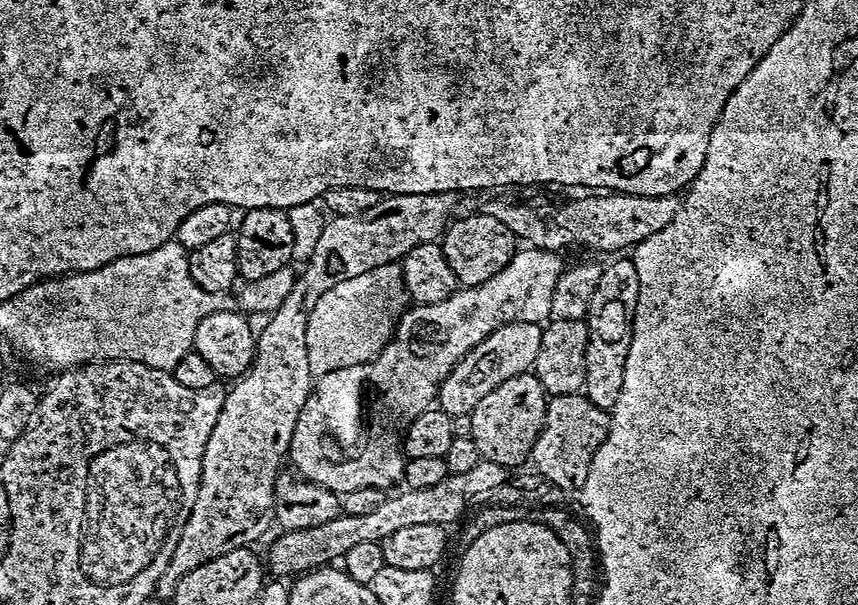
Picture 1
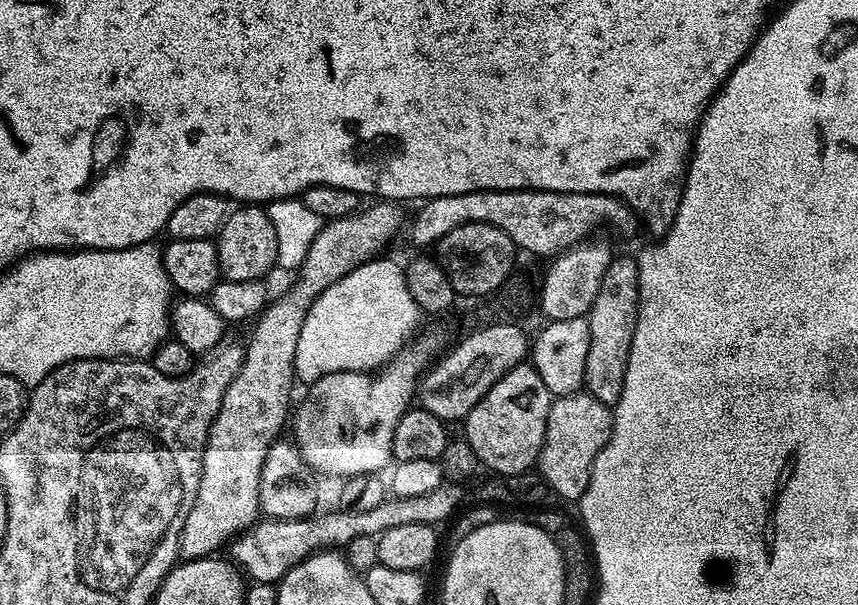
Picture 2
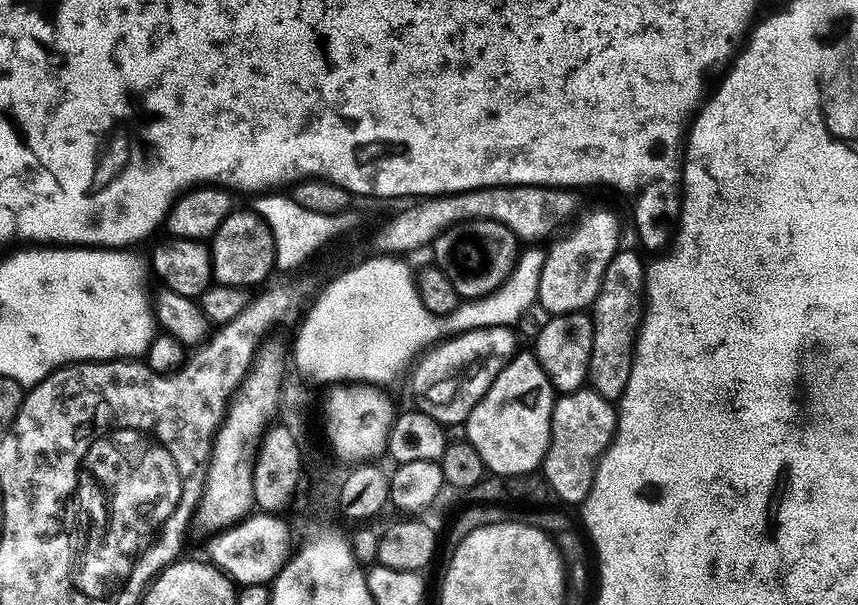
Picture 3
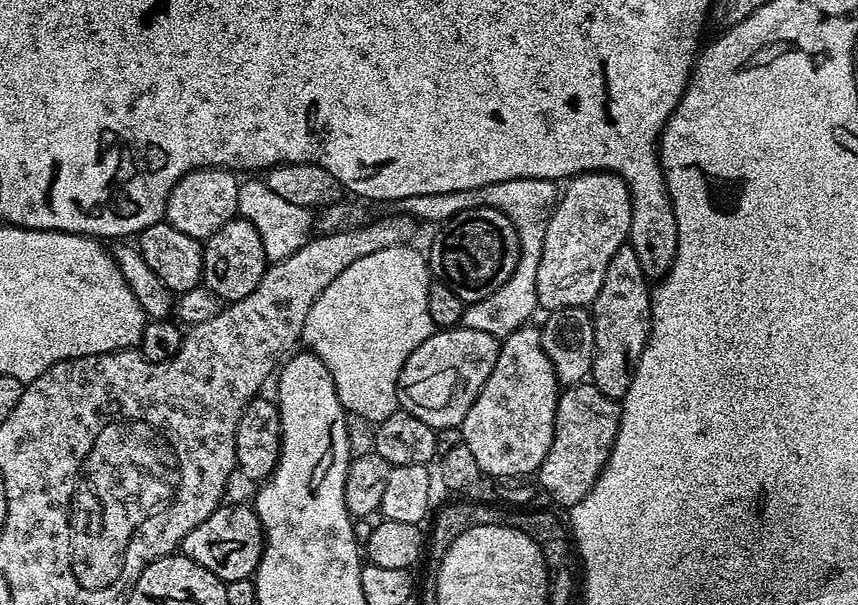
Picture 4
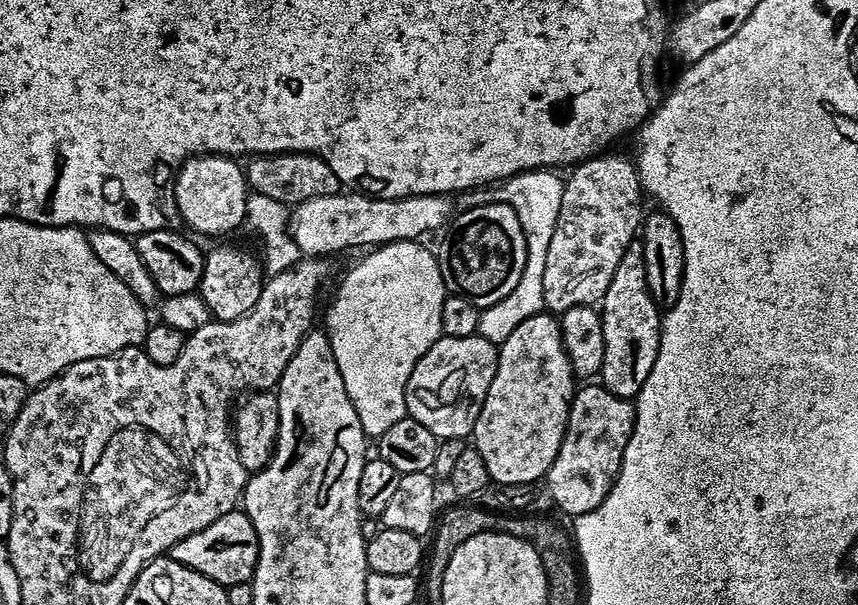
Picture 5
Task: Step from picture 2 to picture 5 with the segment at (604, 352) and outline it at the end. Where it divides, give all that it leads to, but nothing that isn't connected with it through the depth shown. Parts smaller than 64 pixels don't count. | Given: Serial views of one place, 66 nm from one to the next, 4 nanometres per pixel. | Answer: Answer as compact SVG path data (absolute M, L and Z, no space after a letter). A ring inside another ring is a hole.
M639 239L632 240L630 246L626 246L626 254L622 254L614 269L614 278L610 278L610 286L606 286L606 294L598 305L598 311L602 322L602 338L606 342L599 383L623 400L632 400L638 390L642 390L642 382L646 382L646 374L650 374L654 358L658 358L662 319L661 309L648 292L644 246Z

